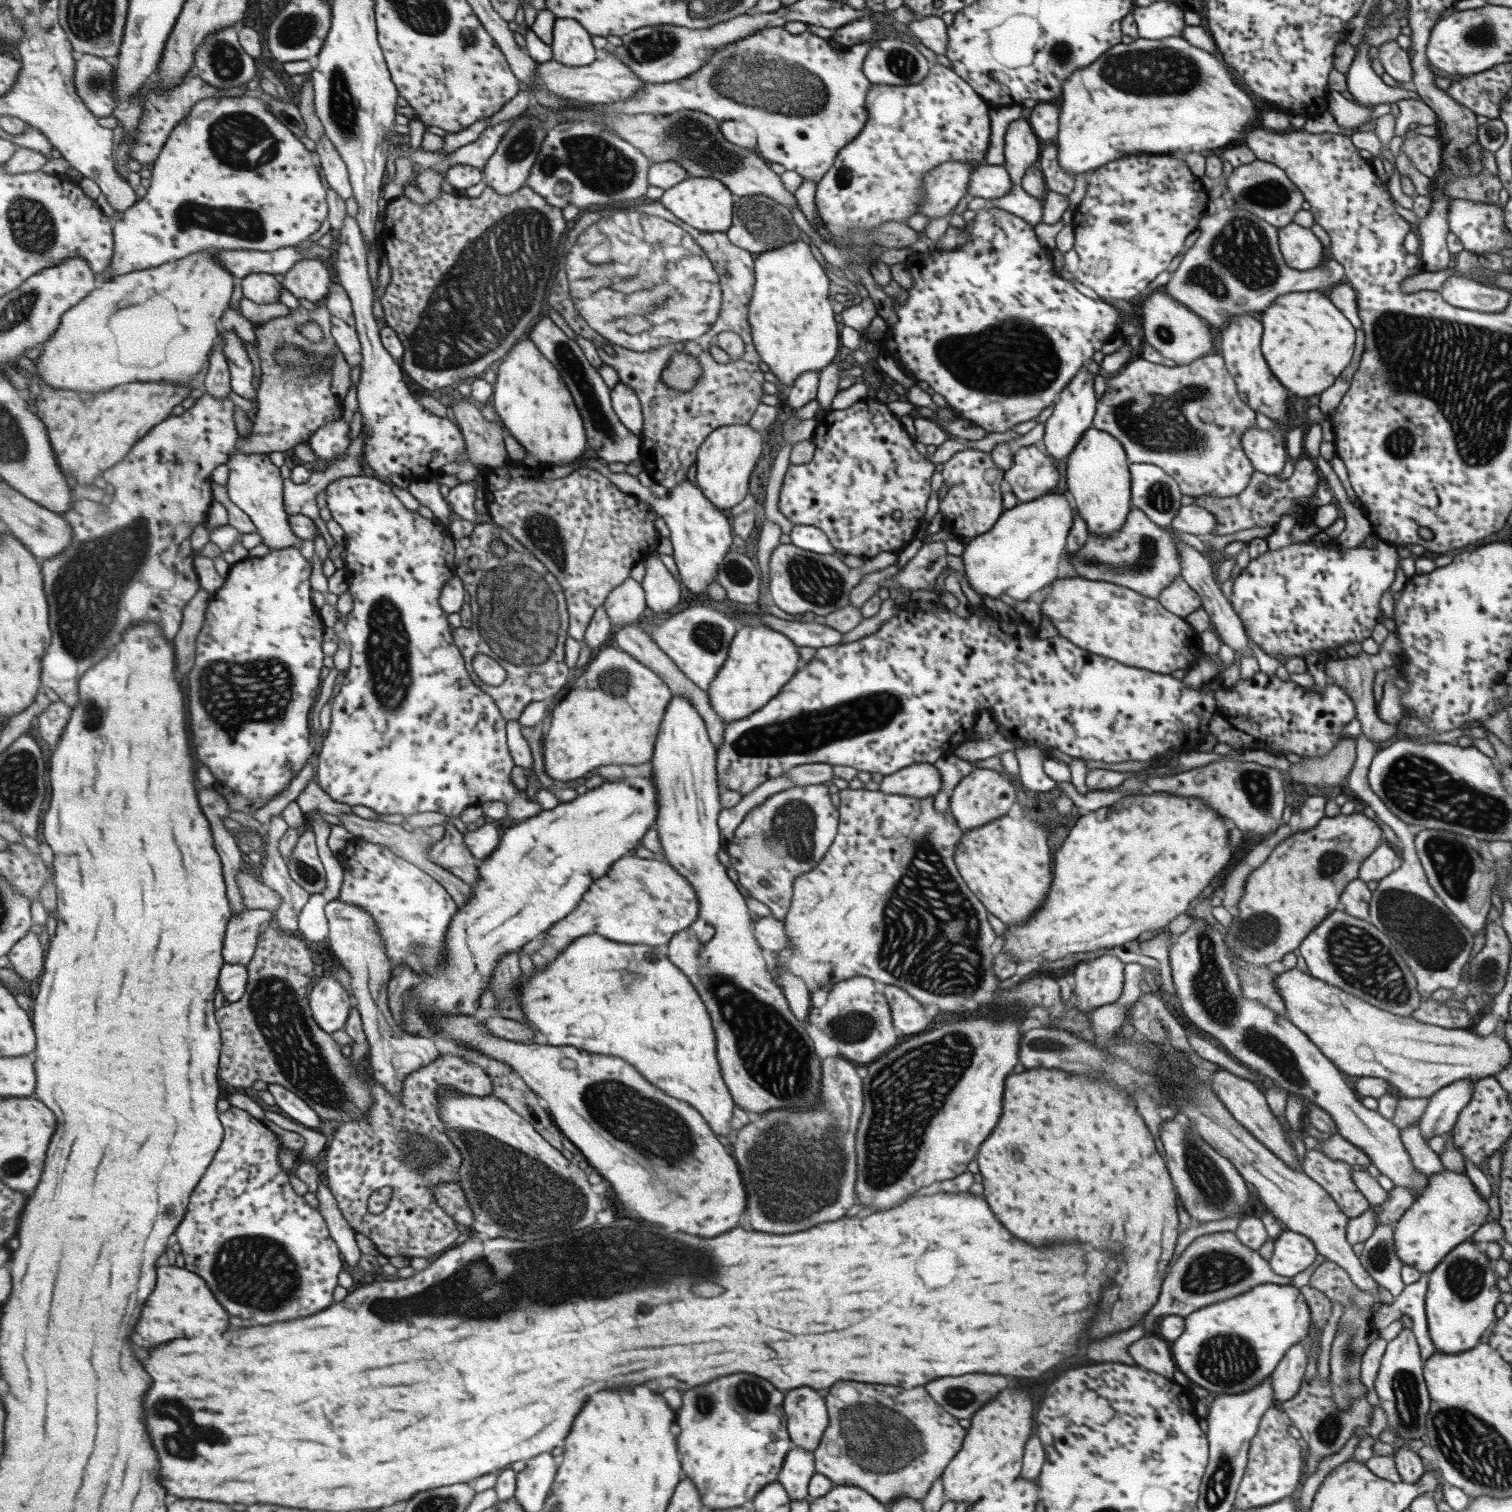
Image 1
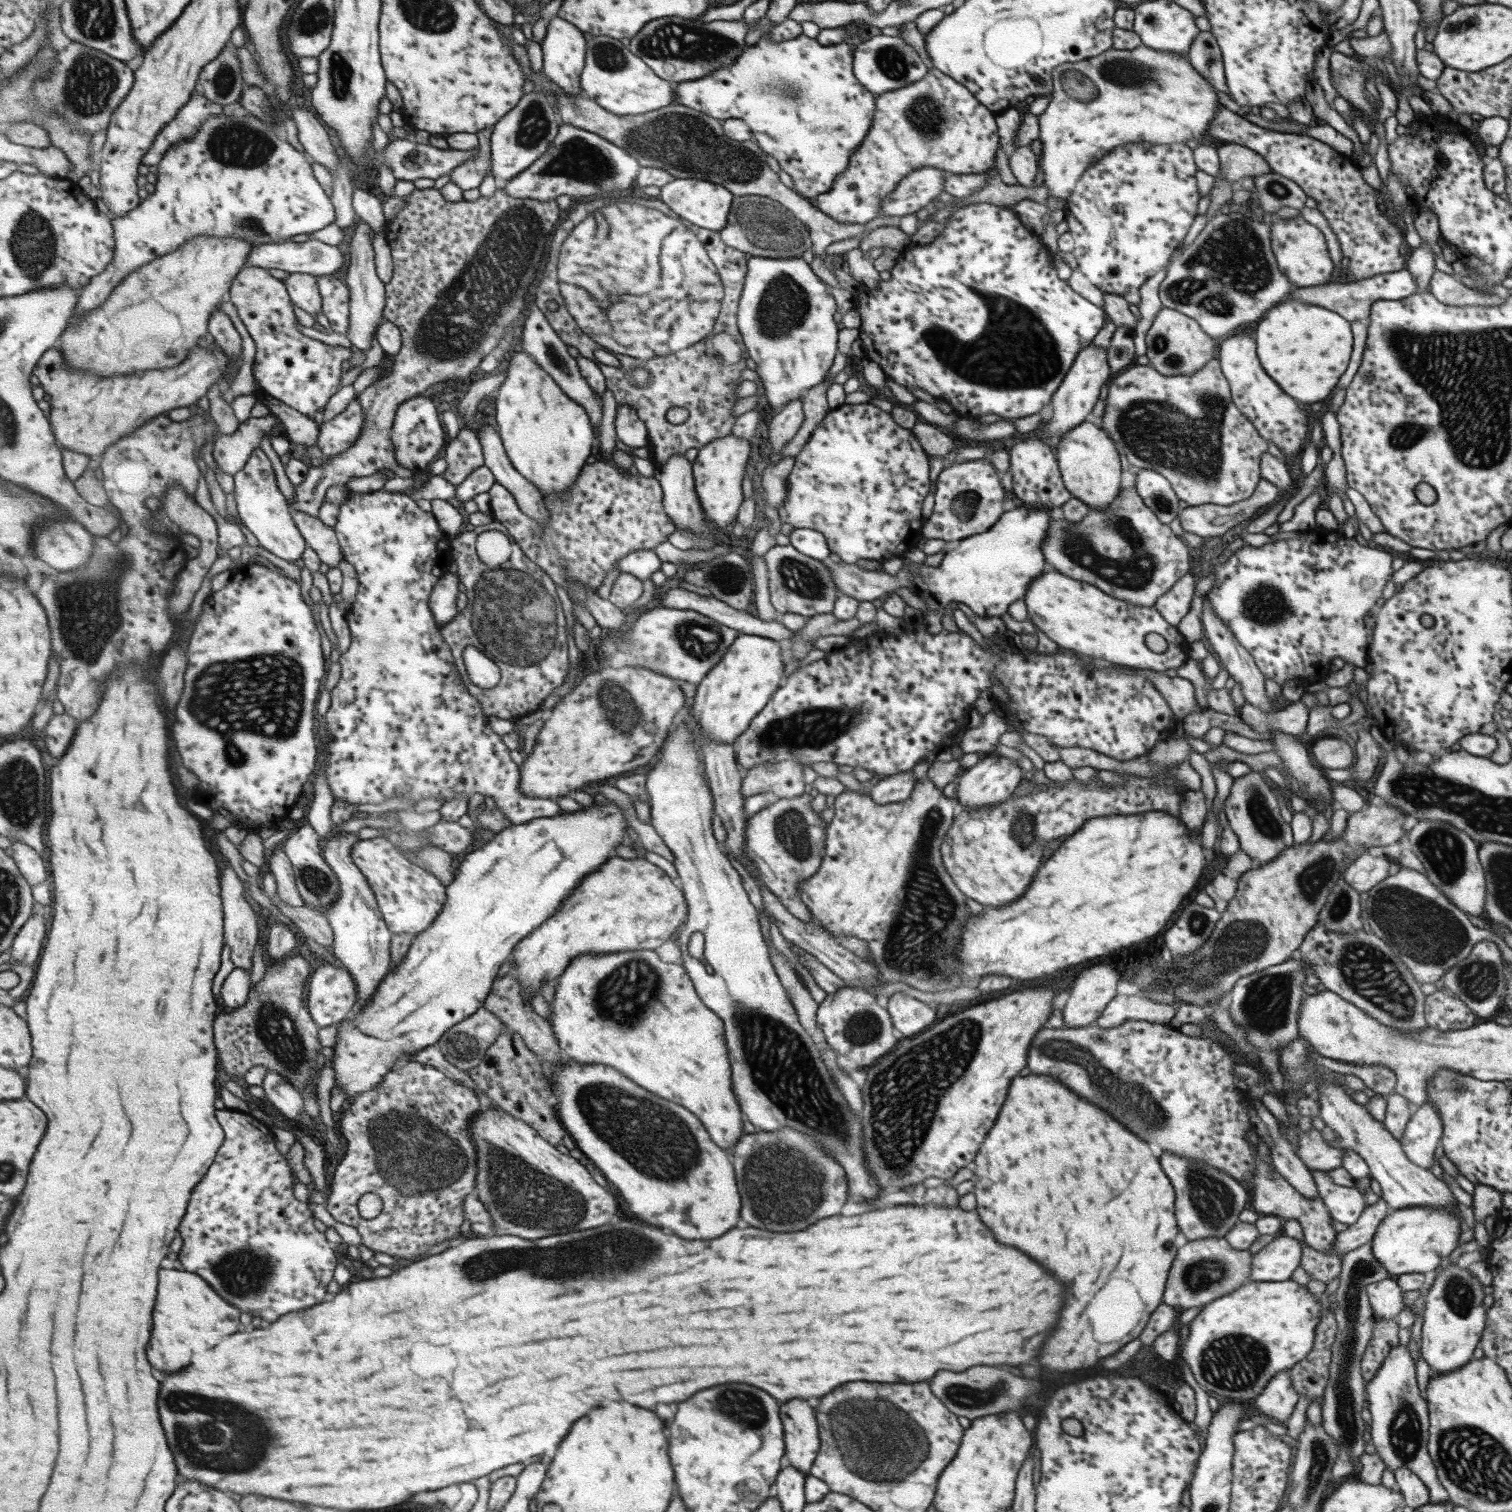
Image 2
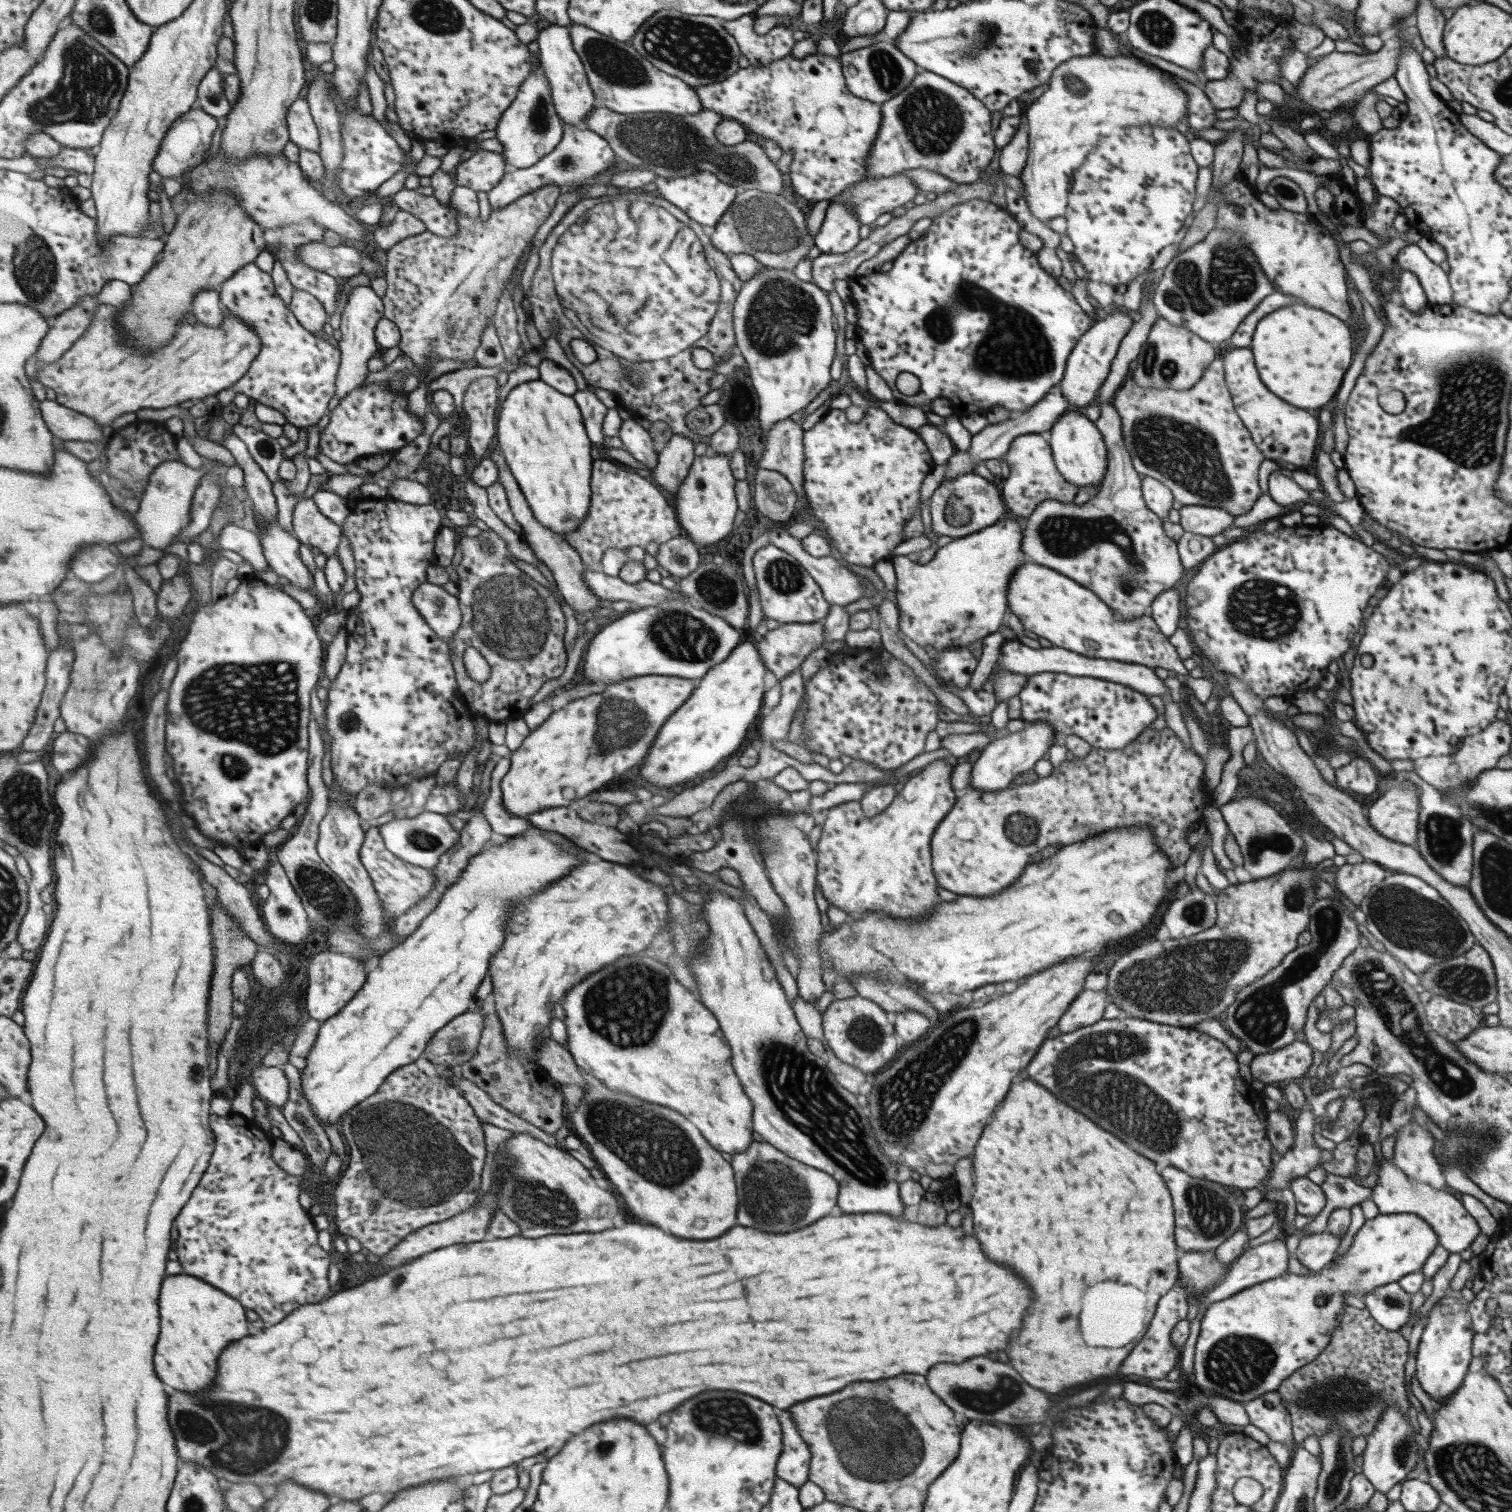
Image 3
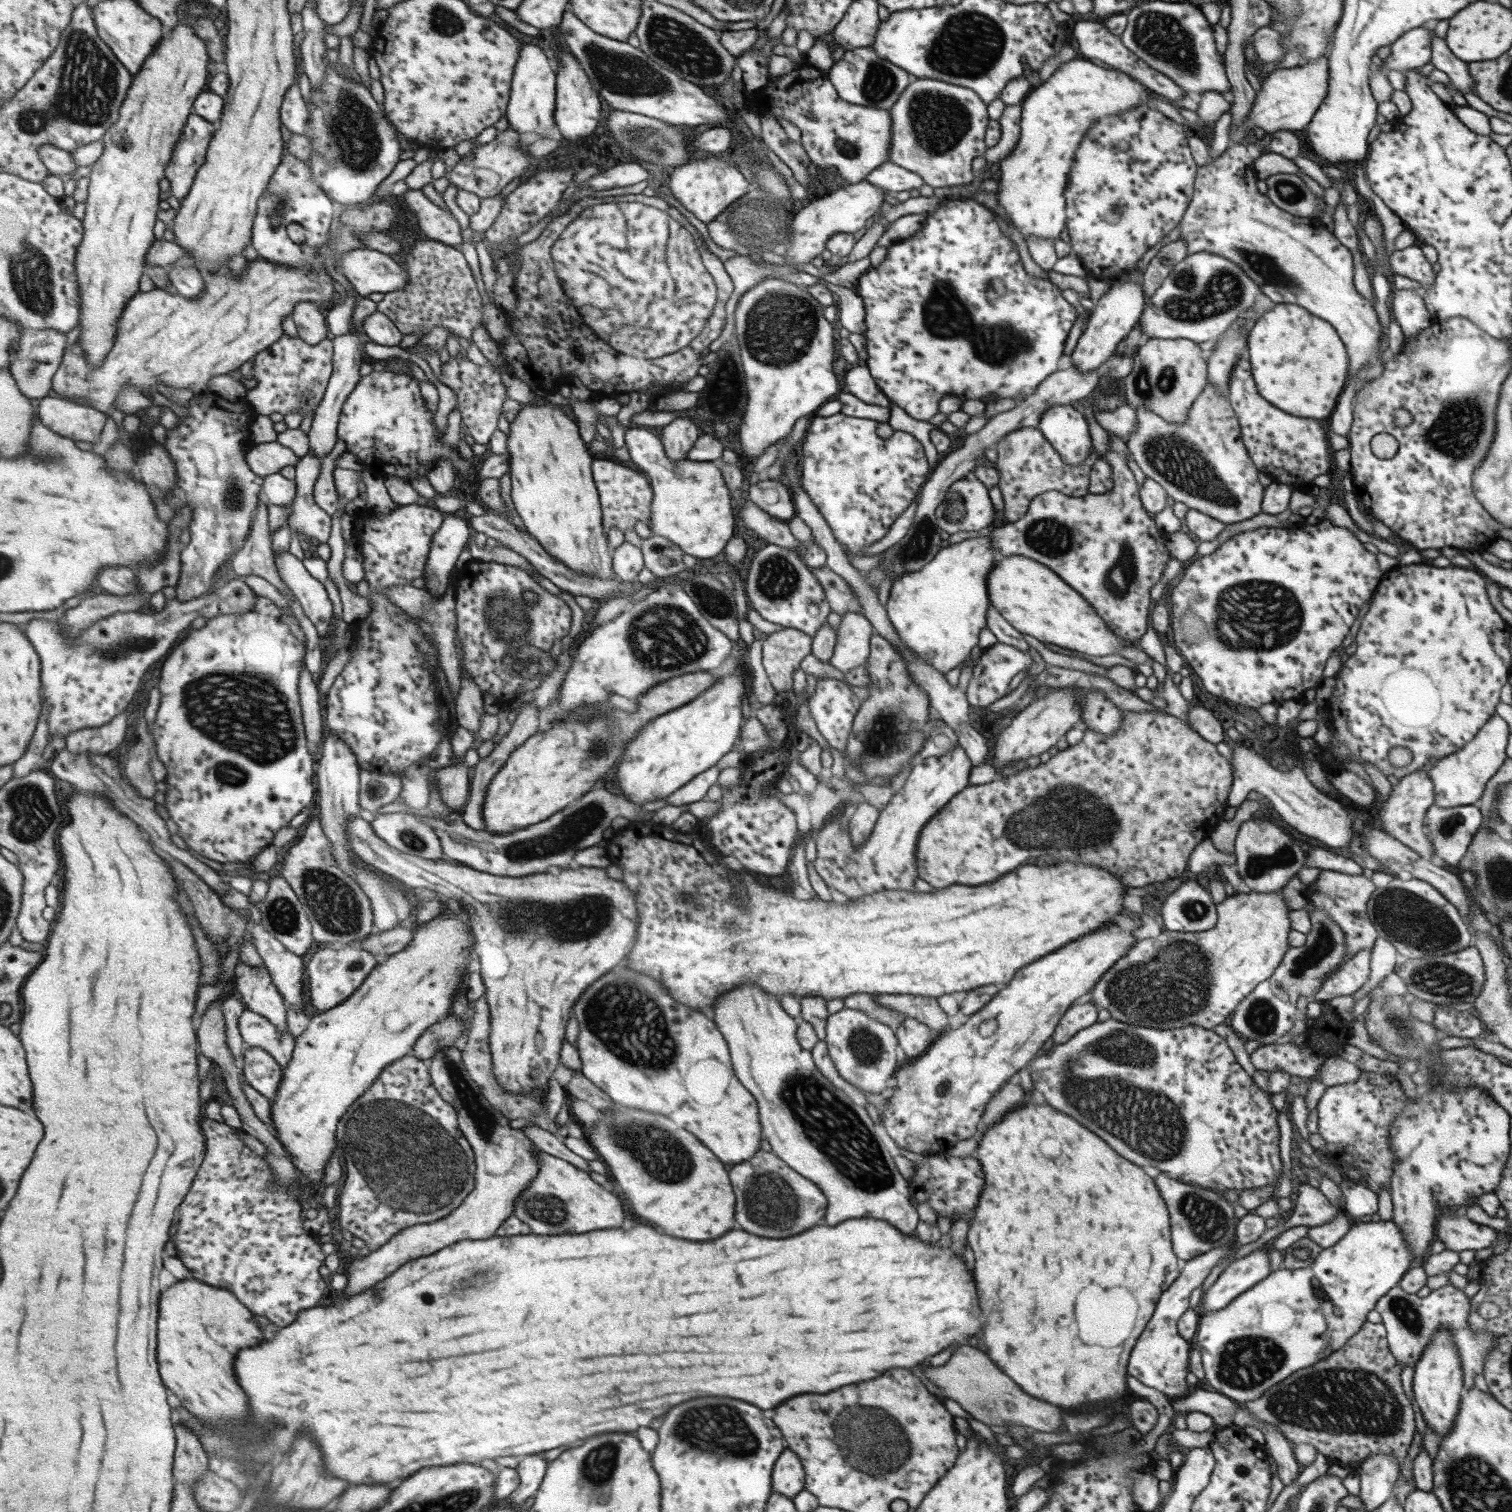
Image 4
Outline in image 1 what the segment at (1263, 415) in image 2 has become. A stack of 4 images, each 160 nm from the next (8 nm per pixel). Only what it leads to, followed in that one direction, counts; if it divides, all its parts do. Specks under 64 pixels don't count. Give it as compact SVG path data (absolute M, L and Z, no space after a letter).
M1245 313L1236 317L1229 317L1219 334L1220 357L1223 359L1227 372L1233 377L1237 394L1241 400L1252 408L1256 414L1262 414L1277 426L1287 424L1287 390L1273 378L1265 360L1259 352L1259 336L1261 336L1261 322L1255 314Z

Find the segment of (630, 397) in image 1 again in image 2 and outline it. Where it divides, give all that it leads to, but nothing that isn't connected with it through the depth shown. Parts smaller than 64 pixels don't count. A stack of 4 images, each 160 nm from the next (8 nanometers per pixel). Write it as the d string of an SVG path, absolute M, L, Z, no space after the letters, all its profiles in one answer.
M618 405L618 438L633 448L650 448L651 440L645 422L638 416L637 409L631 405Z

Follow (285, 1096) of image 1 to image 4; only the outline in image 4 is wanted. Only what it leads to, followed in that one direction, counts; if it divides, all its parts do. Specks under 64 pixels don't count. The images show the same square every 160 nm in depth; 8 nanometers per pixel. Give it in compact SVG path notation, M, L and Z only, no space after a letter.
M251 1047L244 1058L244 1076L263 1097L275 1101L284 1077L284 1067L269 1051Z

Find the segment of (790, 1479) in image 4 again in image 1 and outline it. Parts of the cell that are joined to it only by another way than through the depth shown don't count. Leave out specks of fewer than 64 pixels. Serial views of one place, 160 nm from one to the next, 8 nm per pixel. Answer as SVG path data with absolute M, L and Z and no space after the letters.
M807 1386L789 1390L783 1398L786 1429L795 1447L813 1452L828 1425L823 1398Z

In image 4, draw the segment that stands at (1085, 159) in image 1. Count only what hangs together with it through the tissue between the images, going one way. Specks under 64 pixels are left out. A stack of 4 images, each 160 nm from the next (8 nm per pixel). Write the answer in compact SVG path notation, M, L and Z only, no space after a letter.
M1075 58L1061 63L1043 82L1036 82L1020 105L1020 138L1007 157L997 162L999 166L999 180L997 180L997 200L1005 215L1019 234L1025 240L1033 235L1044 239L1057 239L1065 228L1065 183L1071 169L1073 155L1077 144L1081 143L1081 136L1087 132L1093 122L1099 118L1121 114L1127 108L1138 104L1151 105L1149 96L1155 95L1137 79L1121 72L1119 69L1102 68L1081 58Z

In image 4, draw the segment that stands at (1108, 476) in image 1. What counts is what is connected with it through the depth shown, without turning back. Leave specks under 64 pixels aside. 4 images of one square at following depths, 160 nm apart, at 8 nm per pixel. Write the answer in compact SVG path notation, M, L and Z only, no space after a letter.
M1054 404L1039 419L1036 429L1065 464L1084 461L1092 450L1088 424L1077 405Z

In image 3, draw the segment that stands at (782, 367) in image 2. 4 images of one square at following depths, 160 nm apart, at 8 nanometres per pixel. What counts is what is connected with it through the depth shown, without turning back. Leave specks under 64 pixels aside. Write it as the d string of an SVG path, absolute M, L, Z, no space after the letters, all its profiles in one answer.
M766 269L755 274L751 280L742 282L732 308L734 344L744 358L747 374L757 393L757 424L763 434L775 422L790 418L794 412L805 408L821 390L829 386L829 365L835 354L835 331L831 327L833 314L827 294L815 284L797 280L793 271Z

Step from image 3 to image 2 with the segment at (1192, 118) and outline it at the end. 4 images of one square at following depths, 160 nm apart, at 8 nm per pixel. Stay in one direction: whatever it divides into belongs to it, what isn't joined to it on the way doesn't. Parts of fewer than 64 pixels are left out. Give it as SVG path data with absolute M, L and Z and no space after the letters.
M1221 105L1214 112L1213 120L1208 128L1208 136L1225 143L1238 144L1254 151L1263 161L1267 162L1272 173L1279 174L1279 176L1296 183L1306 196L1313 198L1317 203L1316 209L1323 215L1329 228L1335 234L1342 256L1349 259L1347 270L1355 278L1355 281L1375 277L1379 274L1396 272L1404 268L1406 261L1399 253L1399 246L1404 240L1403 232L1399 230L1399 227L1391 219L1383 216L1383 212L1379 212L1377 202L1375 202L1376 190L1373 190L1361 178L1361 168L1356 166L1350 157L1341 156L1339 152L1335 152L1327 144L1319 142L1319 140L1313 140L1307 135L1261 128Z

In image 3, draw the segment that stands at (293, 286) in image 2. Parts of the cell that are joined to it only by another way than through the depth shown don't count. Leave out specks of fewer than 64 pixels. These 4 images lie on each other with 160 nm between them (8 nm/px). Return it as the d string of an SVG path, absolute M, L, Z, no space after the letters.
M294 290L291 300L292 311L299 322L311 333L317 334L329 321L330 314L314 294L305 290Z

